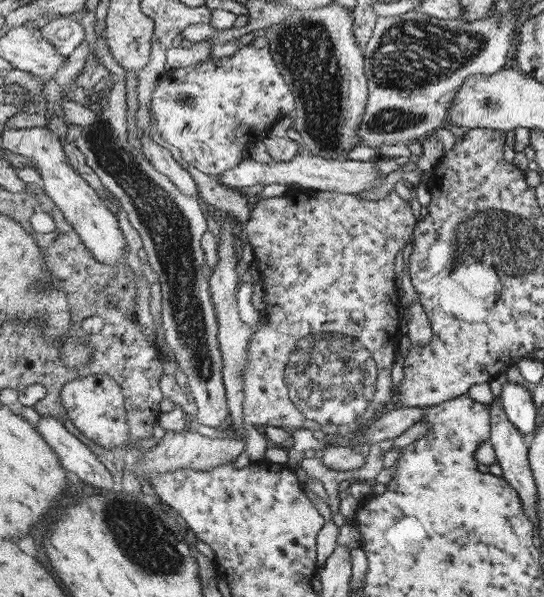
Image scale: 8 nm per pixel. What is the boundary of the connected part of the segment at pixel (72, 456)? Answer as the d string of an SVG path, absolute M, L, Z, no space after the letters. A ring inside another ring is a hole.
M41 415L36 427L55 447L65 468L72 476L81 477L84 482L103 490L120 489L119 475L112 475L100 457L76 434L72 433L58 416Z

